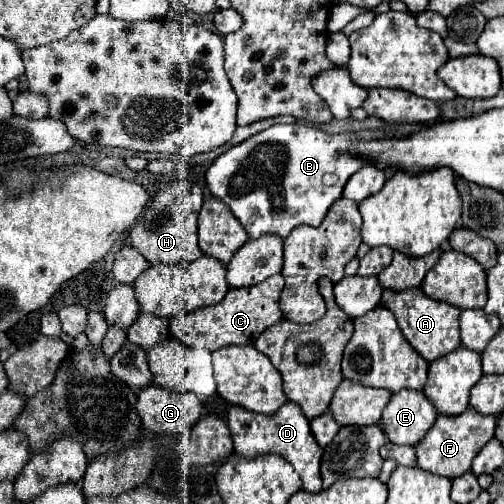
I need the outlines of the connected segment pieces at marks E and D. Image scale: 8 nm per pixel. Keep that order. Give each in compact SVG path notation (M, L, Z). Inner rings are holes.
M395 392L381 416L381 428L393 444L415 446L427 434L437 418L435 406L423 392Z
M287 402L273 416L255 414L241 406L231 406L229 416L227 416L227 426L229 426L229 430L233 426L233 448L239 456L253 458L253 456L271 454L271 452L279 454L299 472L305 492L311 492L311 494L321 492L319 460L321 460L323 448L313 440L309 420L305 420L305 416L301 414L301 408L297 408L297 404Z

